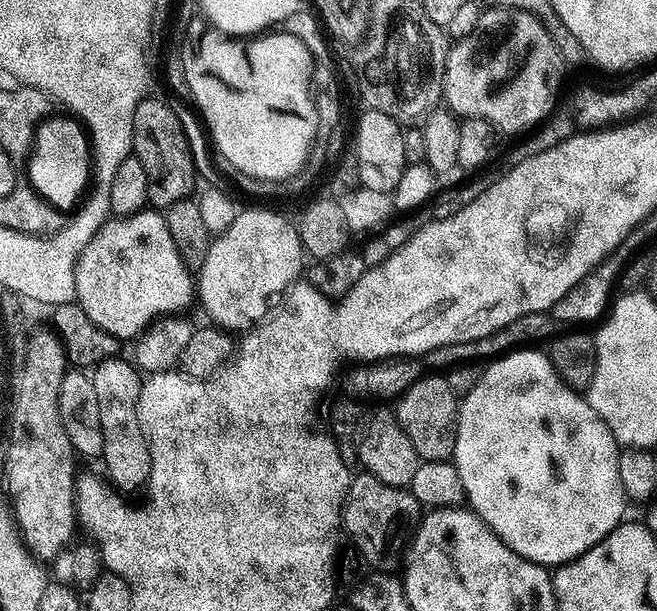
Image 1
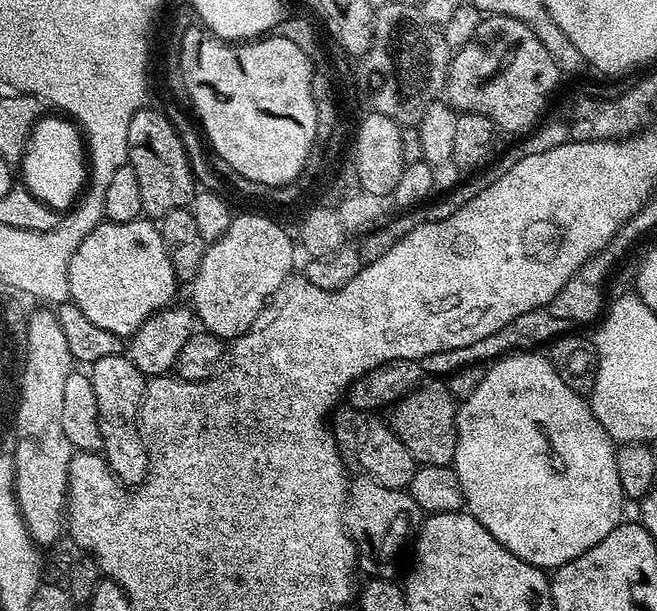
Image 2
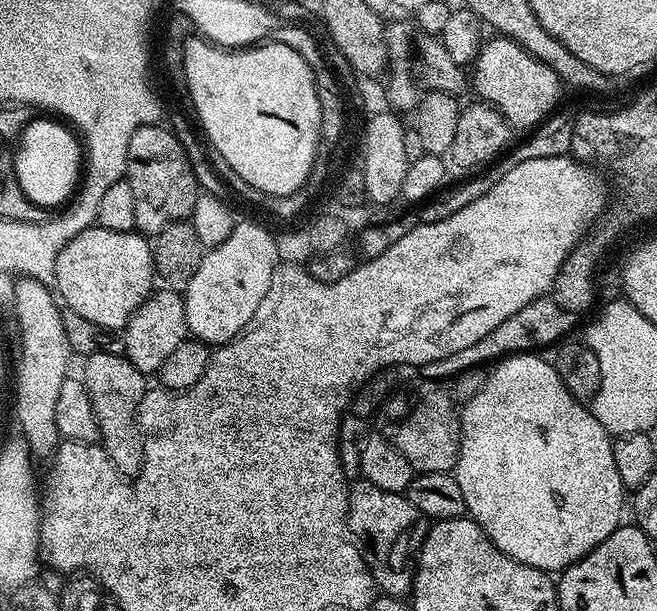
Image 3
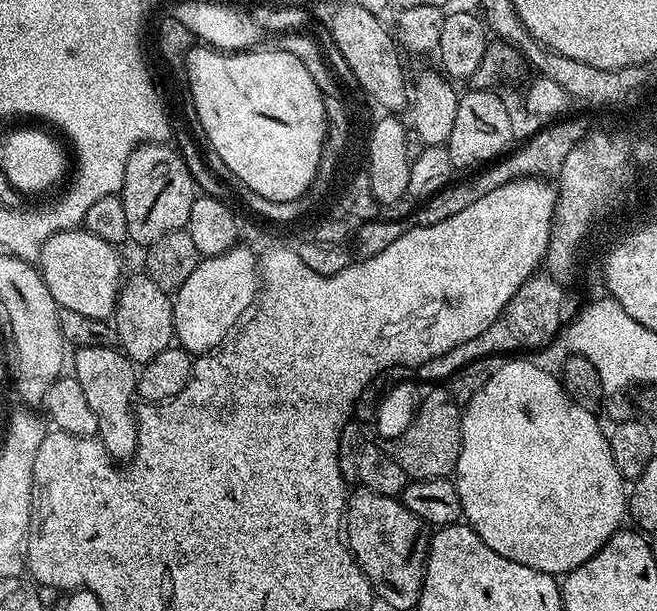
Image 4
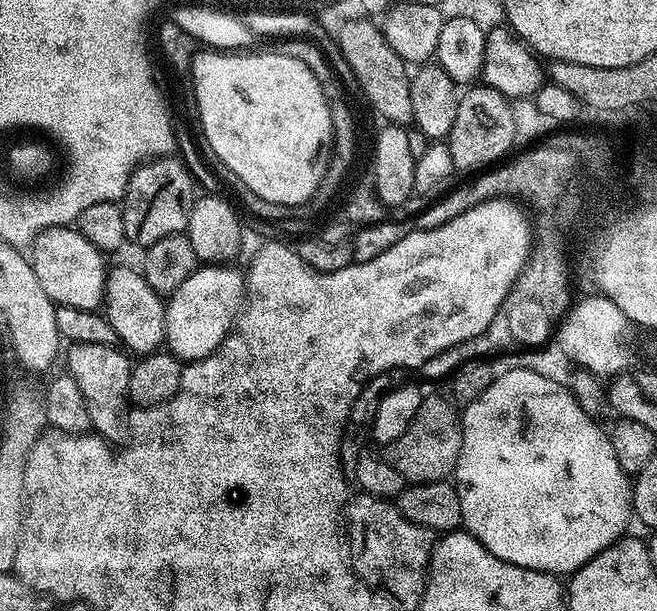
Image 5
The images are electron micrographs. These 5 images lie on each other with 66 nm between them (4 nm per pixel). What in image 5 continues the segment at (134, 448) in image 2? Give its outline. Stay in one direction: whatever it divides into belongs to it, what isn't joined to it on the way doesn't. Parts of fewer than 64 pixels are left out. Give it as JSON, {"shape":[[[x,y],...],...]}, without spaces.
{"shape":[[[94,342],[69,343],[66,356],[67,352],[66,372],[74,378],[74,382],[78,382],[78,390],[82,390],[82,398],[86,398],[86,410],[90,413],[92,428],[103,439],[116,442],[116,439],[126,432],[126,421],[130,411],[128,387],[132,364],[127,360],[129,357],[119,347],[98,346]]]}

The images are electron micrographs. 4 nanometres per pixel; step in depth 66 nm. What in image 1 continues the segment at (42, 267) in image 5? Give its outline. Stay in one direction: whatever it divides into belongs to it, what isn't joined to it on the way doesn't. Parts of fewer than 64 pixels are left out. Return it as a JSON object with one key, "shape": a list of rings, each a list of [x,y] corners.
{"shape":[[[145,210],[129,216],[109,218],[100,227],[98,234],[90,238],[76,260],[75,303],[80,304],[82,310],[90,314],[90,319],[102,326],[102,330],[121,342],[139,337],[153,320],[183,313],[183,308],[194,304],[193,273],[180,257],[178,246],[174,246],[174,238],[170,238],[170,230],[159,211]]]}

